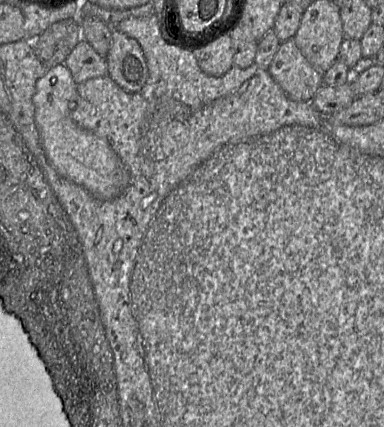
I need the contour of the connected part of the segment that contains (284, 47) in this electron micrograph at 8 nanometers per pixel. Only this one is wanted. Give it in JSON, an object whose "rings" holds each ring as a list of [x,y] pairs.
{"rings":[[[294,37],[280,43],[268,71],[294,101],[311,102],[323,85],[323,74],[304,57]]]}

